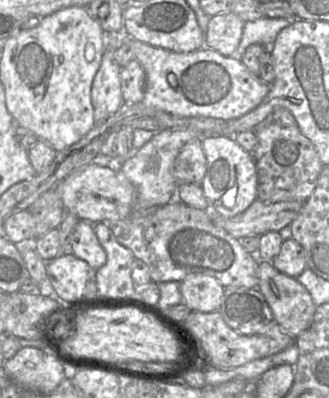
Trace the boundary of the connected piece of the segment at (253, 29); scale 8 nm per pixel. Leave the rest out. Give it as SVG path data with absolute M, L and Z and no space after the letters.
M262 17L244 24L241 41L231 57L241 60L245 50L253 44L261 44L266 50L272 46L279 32L291 23L292 19Z

